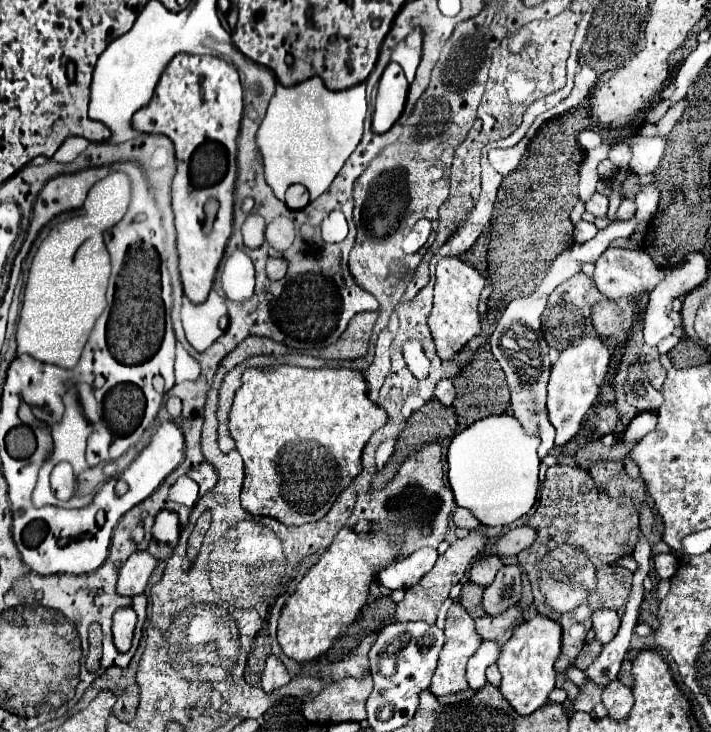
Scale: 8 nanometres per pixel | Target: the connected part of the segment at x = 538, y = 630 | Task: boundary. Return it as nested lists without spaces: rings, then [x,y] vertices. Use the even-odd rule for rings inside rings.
[[[537,614],[529,622],[523,622],[513,632],[509,642],[503,644],[501,656],[497,660],[499,672],[503,676],[499,690],[519,714],[523,716],[531,714],[547,702],[549,692],[555,688],[553,664],[557,662],[559,654],[561,654],[561,626],[543,614]]]

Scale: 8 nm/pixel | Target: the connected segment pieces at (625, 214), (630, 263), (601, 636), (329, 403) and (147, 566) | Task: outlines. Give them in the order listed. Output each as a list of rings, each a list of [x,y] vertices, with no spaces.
[[[623,198],[621,206],[619,206],[619,210],[617,210],[617,218],[619,218],[619,220],[631,220],[631,218],[635,218],[635,210],[637,210],[635,202],[629,200],[629,198]]]
[[[607,248],[601,258],[595,264],[595,276],[593,276],[599,292],[609,300],[621,300],[621,298],[641,298],[643,294],[653,292],[663,280],[665,272],[641,250],[631,252],[623,248]]]
[[[597,610],[593,612],[593,632],[601,644],[609,644],[619,630],[619,616],[615,610]]]
[[[273,366],[273,368],[249,368],[243,374],[243,384],[235,392],[235,402],[229,412],[229,432],[235,440],[235,448],[243,456],[245,462],[245,482],[241,490],[241,506],[255,516],[269,516],[275,518],[287,526],[303,526],[307,522],[315,522],[327,514],[327,510],[333,506],[335,498],[341,494],[343,488],[351,484],[351,480],[361,472],[361,450],[363,444],[371,438],[375,430],[379,430],[387,422],[385,410],[373,404],[367,398],[367,384],[361,372],[349,370],[349,368],[321,368],[321,370],[309,370],[309,368],[299,368],[299,366]]]
[[[133,552],[129,560],[123,564],[119,570],[119,582],[117,582],[117,592],[121,596],[137,596],[143,594],[149,576],[157,568],[157,560],[147,552]]]

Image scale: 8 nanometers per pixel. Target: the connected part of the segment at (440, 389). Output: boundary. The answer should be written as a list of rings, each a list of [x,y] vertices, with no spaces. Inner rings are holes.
[[[441,380],[435,388],[435,396],[437,400],[441,400],[445,406],[451,406],[455,400],[455,390],[453,390],[453,382],[451,380]]]

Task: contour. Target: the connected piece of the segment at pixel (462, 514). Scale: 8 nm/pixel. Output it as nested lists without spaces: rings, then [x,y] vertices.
[[[457,508],[457,510],[455,510],[453,522],[455,522],[455,526],[467,528],[467,530],[475,530],[475,528],[479,526],[479,520],[477,520],[475,516],[471,516],[471,512],[465,510],[465,508]]]

